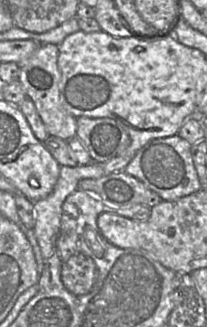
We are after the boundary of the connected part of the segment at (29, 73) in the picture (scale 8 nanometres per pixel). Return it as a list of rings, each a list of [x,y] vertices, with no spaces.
[[[41,44],[31,57],[17,63],[20,66],[18,82],[24,87],[26,99],[30,99],[34,103],[48,134],[67,141],[76,136],[77,118],[70,114],[60,102],[58,55],[58,45]]]

